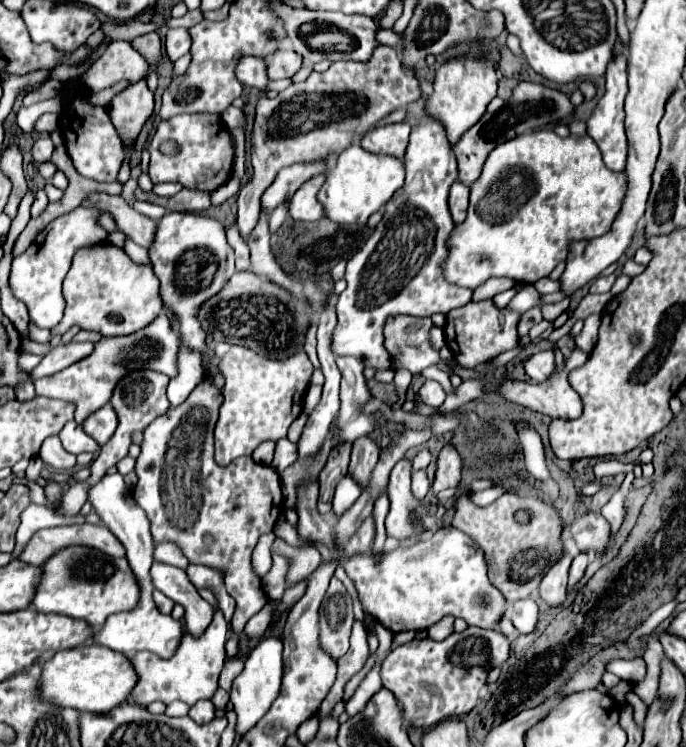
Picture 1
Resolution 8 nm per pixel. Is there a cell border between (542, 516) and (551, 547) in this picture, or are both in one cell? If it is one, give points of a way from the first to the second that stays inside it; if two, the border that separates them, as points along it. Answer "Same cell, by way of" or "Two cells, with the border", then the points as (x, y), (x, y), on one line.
Same cell, by way of (545, 532)

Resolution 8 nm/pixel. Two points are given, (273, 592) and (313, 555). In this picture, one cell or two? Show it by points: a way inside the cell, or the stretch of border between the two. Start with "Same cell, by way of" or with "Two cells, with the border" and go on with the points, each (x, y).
Two cells, with the border (272, 554), (281, 554), (282, 556), (286, 556), (286, 558), (288, 558), (289, 560), (288, 573), (285, 577), (285, 581), (288, 588)

